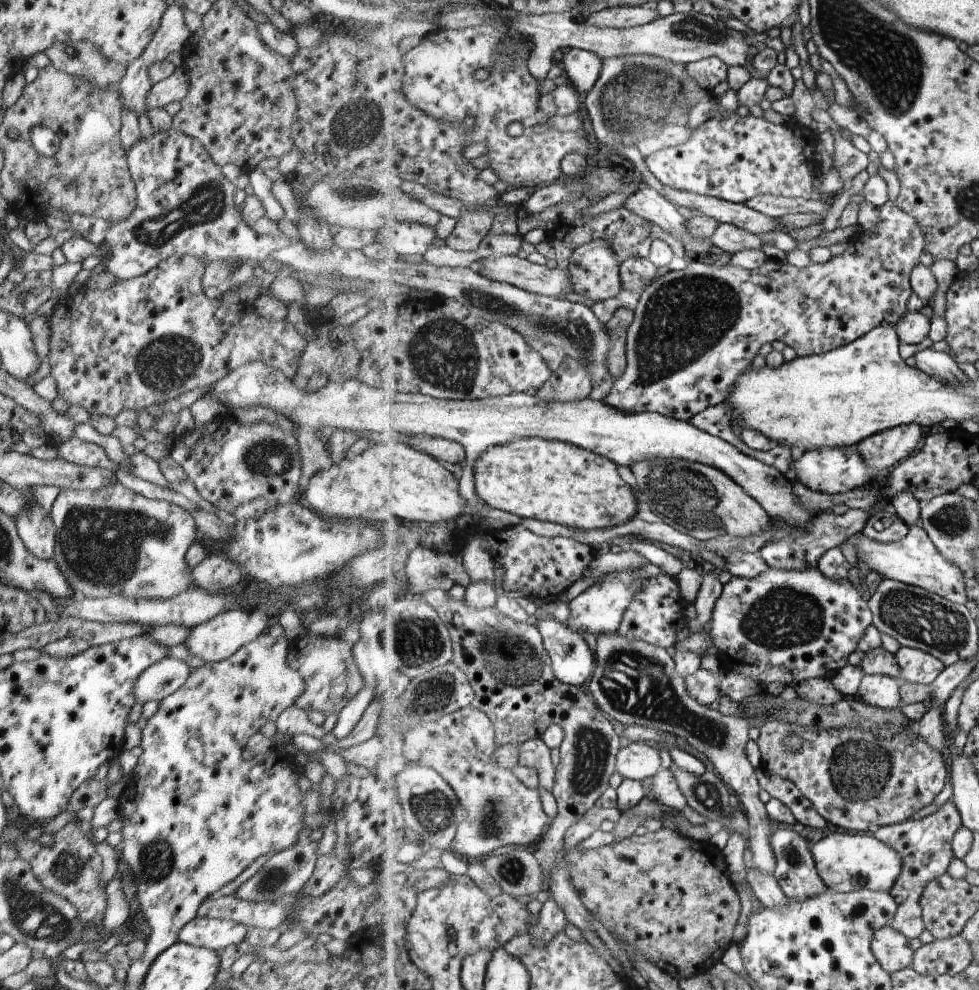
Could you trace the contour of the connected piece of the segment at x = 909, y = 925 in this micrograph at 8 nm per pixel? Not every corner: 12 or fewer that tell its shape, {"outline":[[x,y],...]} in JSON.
{"outline":[[951,799],[873,831],[900,852],[892,926],[920,938],[925,887],[948,871],[963,824]]}

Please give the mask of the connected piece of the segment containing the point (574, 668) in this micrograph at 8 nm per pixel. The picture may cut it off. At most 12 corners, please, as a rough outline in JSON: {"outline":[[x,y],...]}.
{"outline":[[567,624],[536,627],[561,682],[586,687],[596,670],[587,642]]}

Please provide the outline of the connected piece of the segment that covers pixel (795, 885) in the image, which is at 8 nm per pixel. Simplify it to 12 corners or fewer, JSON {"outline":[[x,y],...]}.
{"outline":[[777,824],[775,877],[789,899],[829,889],[809,842]]}

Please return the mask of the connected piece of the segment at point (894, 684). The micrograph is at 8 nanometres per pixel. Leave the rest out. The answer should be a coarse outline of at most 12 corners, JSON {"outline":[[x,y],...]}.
{"outline":[[865,675],[859,697],[894,709],[901,704],[902,681]]}

